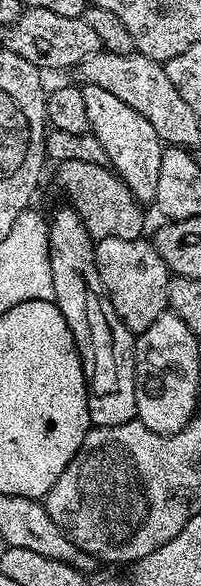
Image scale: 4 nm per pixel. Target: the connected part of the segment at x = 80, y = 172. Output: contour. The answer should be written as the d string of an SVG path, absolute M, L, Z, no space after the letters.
M67 159L56 166L57 185L65 192L68 204L79 215L83 227L94 242L103 239L135 239L144 234L145 213L142 202L127 191L117 174L106 165L83 163L80 159Z

